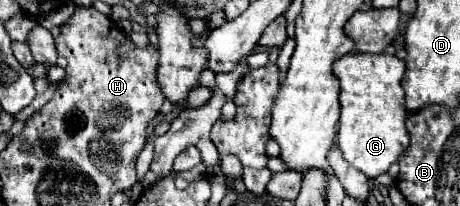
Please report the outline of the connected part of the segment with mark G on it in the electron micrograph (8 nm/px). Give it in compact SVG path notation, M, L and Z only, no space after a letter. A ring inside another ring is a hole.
M348 53L336 59L334 73L340 79L340 127L338 127L338 147L344 159L360 169L370 179L386 173L392 163L396 163L408 149L410 135L406 129L406 119L410 111L404 105L402 77L406 63L390 53Z

